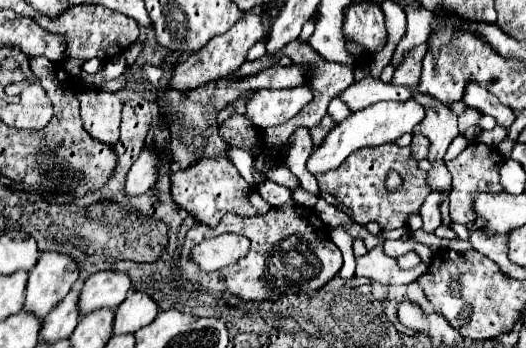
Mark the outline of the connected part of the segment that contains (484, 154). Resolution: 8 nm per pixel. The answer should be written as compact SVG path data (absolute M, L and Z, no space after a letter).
M472 143L468 145L458 157L446 163L448 171L452 173L452 193L450 193L450 219L452 223L474 223L476 213L474 213L474 193L486 191L486 193L500 193L500 167L502 167L502 157L494 147L488 147L484 143Z

